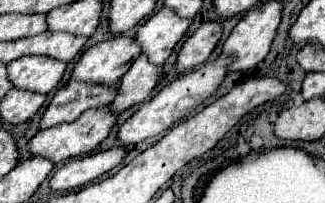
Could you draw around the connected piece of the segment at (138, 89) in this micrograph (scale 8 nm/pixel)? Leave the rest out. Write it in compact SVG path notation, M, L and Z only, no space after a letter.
M139 55L139 59L135 59L135 63L129 67L129 71L119 79L117 95L109 103L109 109L113 113L121 113L131 105L143 103L157 85L159 75L161 65L153 65L147 61L145 55Z

